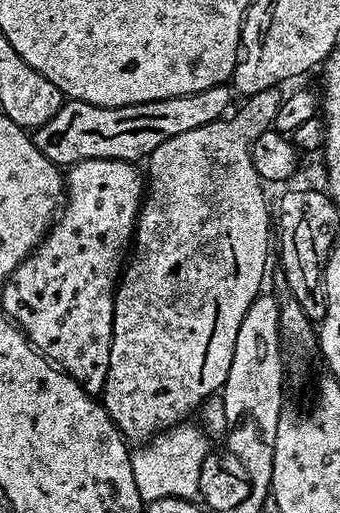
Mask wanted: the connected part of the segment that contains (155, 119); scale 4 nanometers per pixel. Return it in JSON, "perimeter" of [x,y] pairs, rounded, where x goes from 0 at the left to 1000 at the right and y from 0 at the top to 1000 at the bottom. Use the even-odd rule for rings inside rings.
{"perimeter":[[[659,164],[485,195],[406,199],[388,207],[276,207],[259,199],[197,195],[156,234],[97,255],[97,275],[103,287],[176,327],[206,327],[250,312],[406,318],[485,281],[485,273],[509,273],[509,265],[532,265],[532,257],[568,257],[568,250],[647,236],[682,212],[679,191],[682,170]]]}

